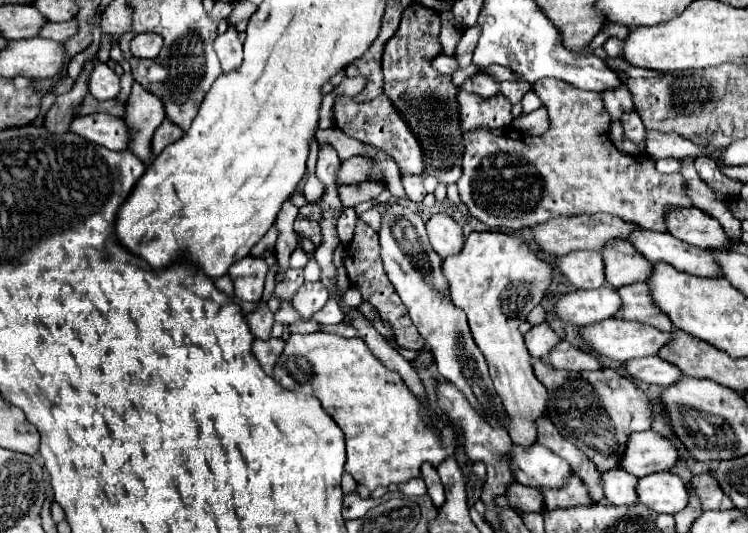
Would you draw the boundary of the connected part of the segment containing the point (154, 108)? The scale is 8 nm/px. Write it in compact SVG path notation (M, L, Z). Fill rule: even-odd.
M133 81L131 95L125 105L123 121L129 129L129 151L139 159L151 159L151 135L165 121L165 105L159 97L145 91Z

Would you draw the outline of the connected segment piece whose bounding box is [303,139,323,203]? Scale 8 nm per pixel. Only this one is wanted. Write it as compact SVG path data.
M311 139L311 147L309 147L309 159L307 159L307 173L303 179L303 195L307 201L315 201L319 199L319 195L323 195L323 187L319 187L319 181L315 177L315 161L317 161L317 149L319 143L317 139Z

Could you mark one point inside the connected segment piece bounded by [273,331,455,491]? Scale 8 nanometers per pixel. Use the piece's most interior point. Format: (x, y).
(387, 442)

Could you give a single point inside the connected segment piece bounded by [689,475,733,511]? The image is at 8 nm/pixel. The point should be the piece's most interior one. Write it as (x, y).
(711, 497)

